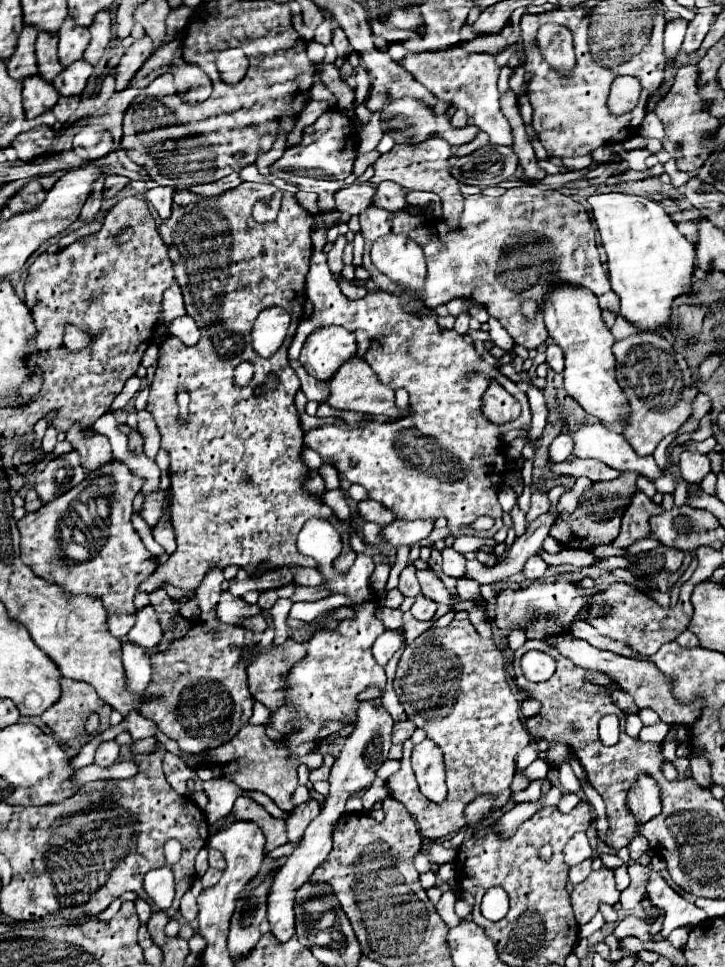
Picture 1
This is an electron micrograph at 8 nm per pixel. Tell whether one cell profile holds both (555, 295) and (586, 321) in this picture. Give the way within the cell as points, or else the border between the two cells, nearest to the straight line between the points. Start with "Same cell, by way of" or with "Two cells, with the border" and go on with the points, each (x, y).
Same cell, by way of (569, 314)

